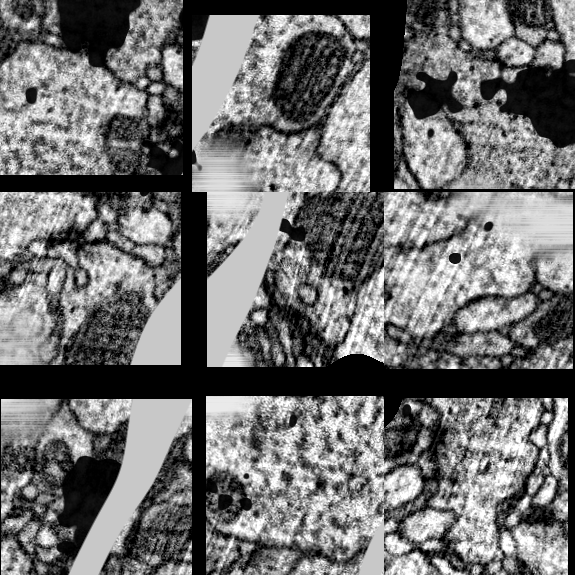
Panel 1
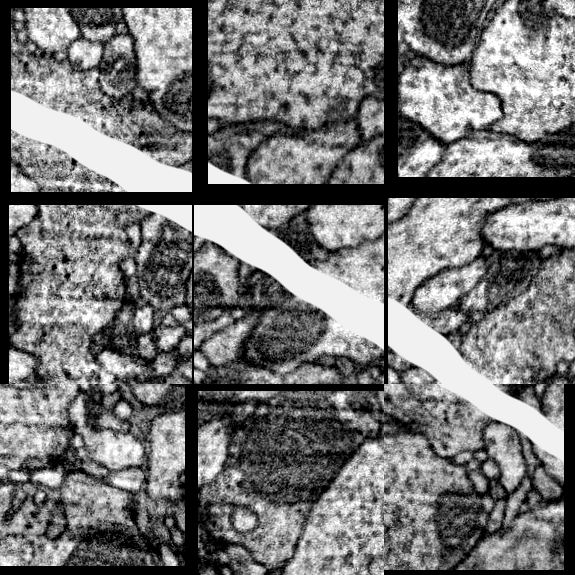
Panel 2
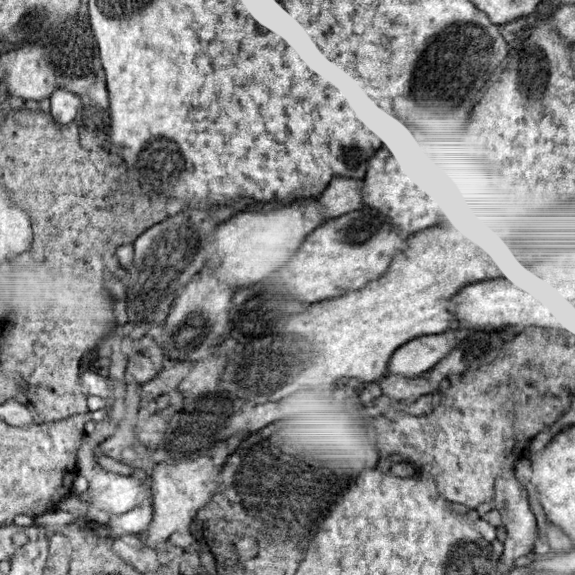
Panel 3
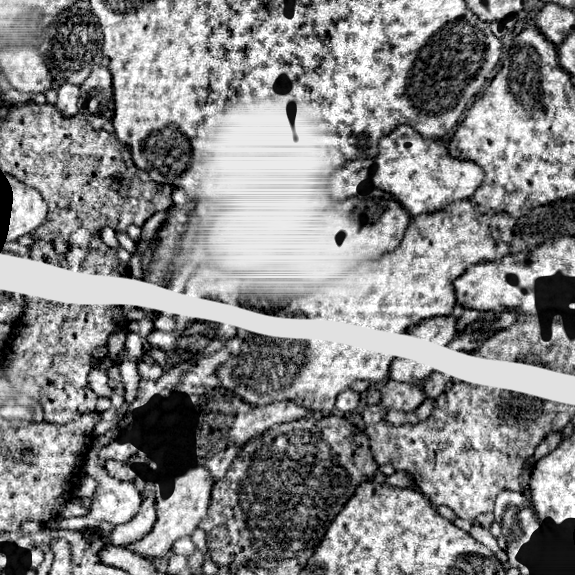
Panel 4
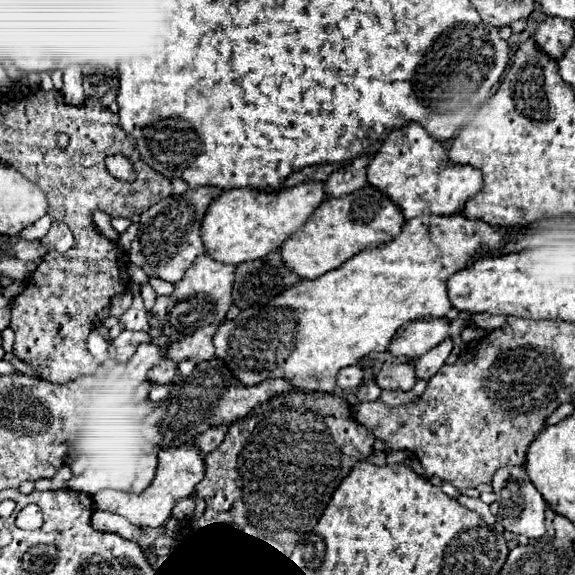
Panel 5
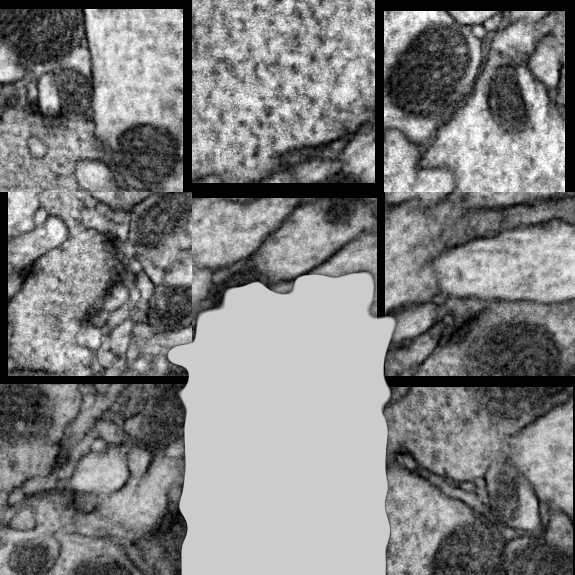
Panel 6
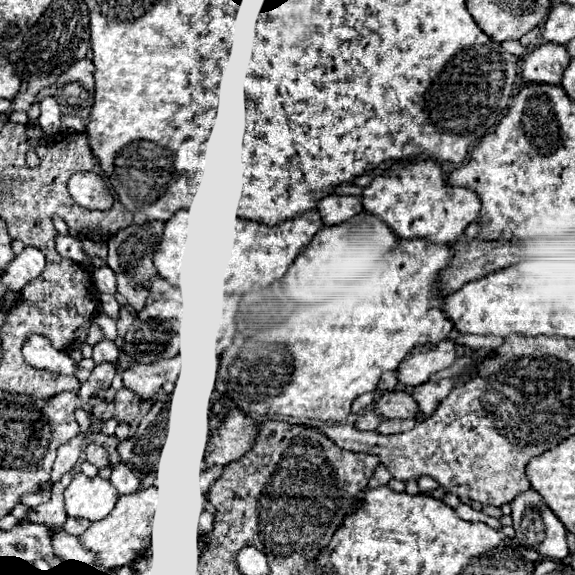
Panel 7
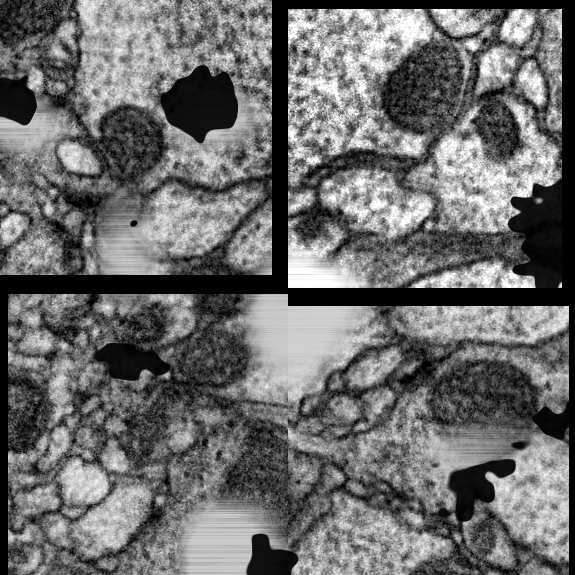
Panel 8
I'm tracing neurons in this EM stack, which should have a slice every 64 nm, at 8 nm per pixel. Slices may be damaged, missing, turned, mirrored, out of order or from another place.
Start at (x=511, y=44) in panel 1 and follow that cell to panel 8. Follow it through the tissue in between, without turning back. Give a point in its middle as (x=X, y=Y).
(x=35, y=81)

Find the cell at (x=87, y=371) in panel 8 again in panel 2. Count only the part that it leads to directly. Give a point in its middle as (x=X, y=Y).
(x=168, y=338)

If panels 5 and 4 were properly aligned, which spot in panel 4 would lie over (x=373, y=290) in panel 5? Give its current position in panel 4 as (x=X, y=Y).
(x=374, y=295)

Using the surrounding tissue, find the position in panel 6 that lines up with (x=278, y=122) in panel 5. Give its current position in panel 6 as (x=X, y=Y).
(x=255, y=107)

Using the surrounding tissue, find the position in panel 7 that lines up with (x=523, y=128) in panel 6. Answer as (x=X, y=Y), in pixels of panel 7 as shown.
(x=555, y=144)

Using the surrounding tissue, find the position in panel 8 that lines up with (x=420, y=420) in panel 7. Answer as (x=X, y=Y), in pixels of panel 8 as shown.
(x=371, y=422)

